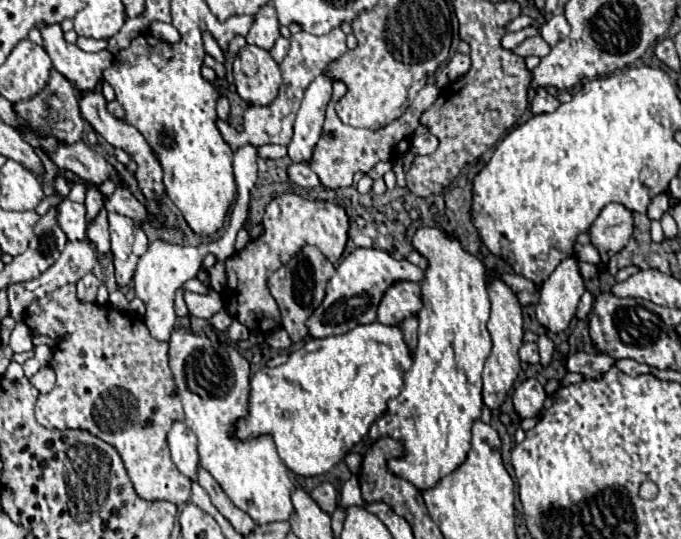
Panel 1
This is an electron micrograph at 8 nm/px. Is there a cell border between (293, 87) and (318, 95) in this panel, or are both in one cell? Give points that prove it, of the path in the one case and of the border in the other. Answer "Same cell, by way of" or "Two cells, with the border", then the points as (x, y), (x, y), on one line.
Two cells, with the border (286, 147), (290, 144), (293, 137), (295, 118), (303, 101), (305, 90), (308, 90), (309, 84), (317, 76), (326, 71)

